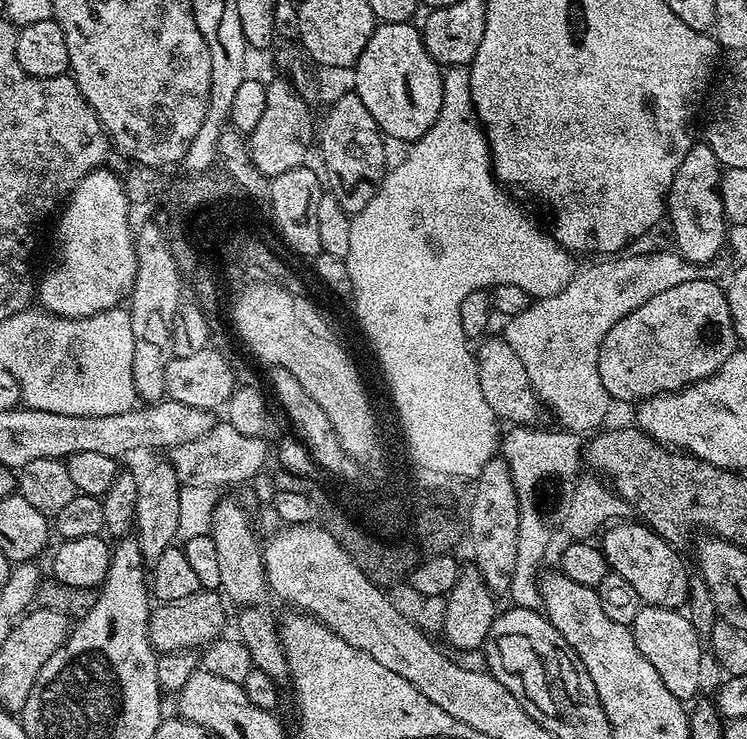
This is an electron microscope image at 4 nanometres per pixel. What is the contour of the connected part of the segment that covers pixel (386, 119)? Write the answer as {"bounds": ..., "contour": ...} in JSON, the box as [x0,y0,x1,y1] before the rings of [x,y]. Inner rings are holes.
{"bounds":[354,23,444,142],"contour":[[[377,23],[370,42],[366,42],[366,50],[362,50],[354,65],[354,91],[362,98],[366,110],[370,110],[374,122],[378,122],[381,133],[407,142],[420,140],[434,126],[438,110],[442,110],[444,81],[441,65],[428,53],[421,29],[414,25]]]}

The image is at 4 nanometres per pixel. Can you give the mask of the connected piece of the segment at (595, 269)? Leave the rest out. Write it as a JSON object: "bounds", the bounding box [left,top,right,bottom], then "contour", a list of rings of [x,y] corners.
{"bounds":[502,250,719,434],"contour":[[[676,250],[670,252],[644,252],[641,256],[620,254],[615,258],[604,258],[601,264],[592,264],[589,268],[581,267],[572,281],[558,294],[541,296],[522,314],[511,317],[502,332],[502,338],[518,354],[522,366],[526,366],[526,378],[530,378],[530,386],[536,392],[541,405],[556,415],[555,422],[561,429],[581,434],[592,434],[605,423],[608,416],[610,397],[606,386],[602,386],[602,378],[598,378],[598,358],[602,342],[606,334],[618,321],[626,318],[642,302],[650,302],[654,294],[662,294],[662,290],[670,290],[673,286],[682,286],[682,282],[690,282],[703,277],[716,280],[719,277],[719,263],[692,264],[684,259]]]}

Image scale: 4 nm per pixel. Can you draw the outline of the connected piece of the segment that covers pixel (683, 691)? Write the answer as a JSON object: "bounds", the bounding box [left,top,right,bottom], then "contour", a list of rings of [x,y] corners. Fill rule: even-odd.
{"bounds":[630,604,705,701],"contour":[[[645,604],[638,610],[638,618],[634,618],[630,627],[634,646],[638,646],[642,658],[646,658],[646,662],[650,662],[650,666],[658,670],[658,678],[662,678],[666,690],[670,690],[674,698],[691,701],[691,696],[699,690],[700,683],[704,680],[705,649],[702,647],[702,637],[696,633],[687,615],[674,608]]]}

